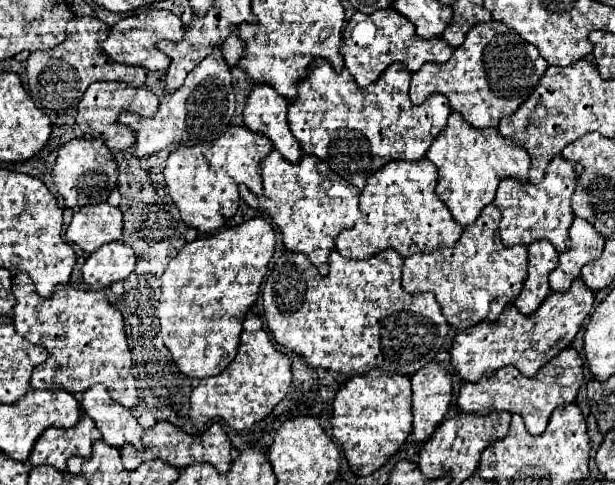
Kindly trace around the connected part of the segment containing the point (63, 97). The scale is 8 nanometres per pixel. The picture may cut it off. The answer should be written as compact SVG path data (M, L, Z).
M74 17L68 21L68 35L62 45L48 51L30 53L26 61L26 75L28 75L28 91L36 107L50 111L76 109L88 85L96 81L122 81L130 87L144 85L146 71L142 67L122 65L104 55L100 43L108 37L108 31L110 27L96 17Z

